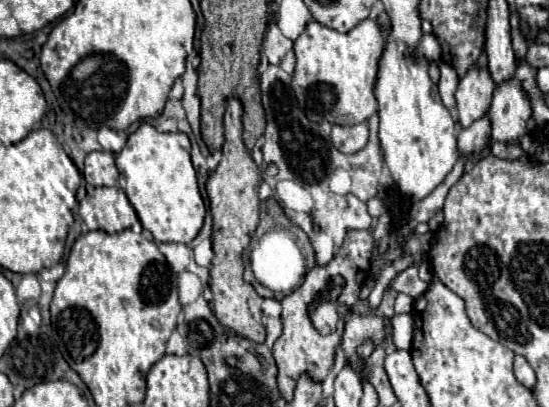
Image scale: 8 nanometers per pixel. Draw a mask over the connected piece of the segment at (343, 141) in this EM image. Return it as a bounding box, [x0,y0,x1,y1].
[331,123,369,153]

